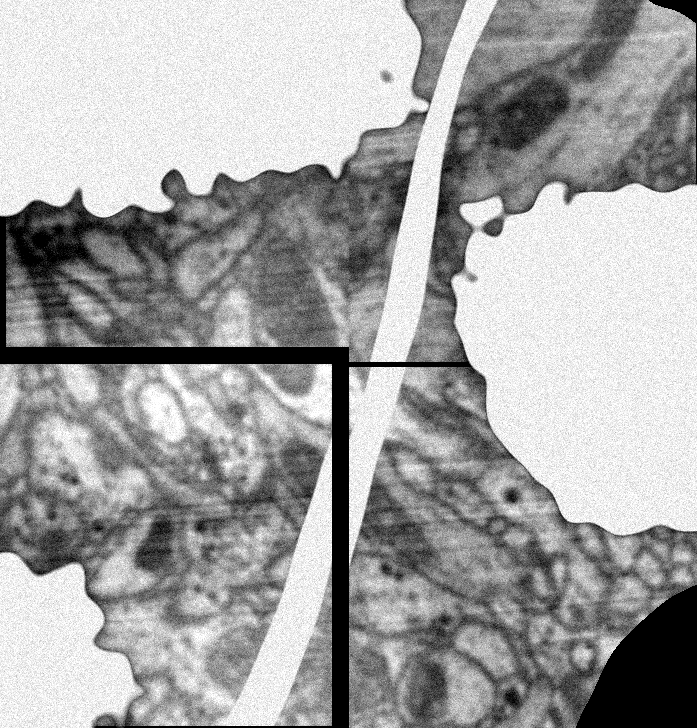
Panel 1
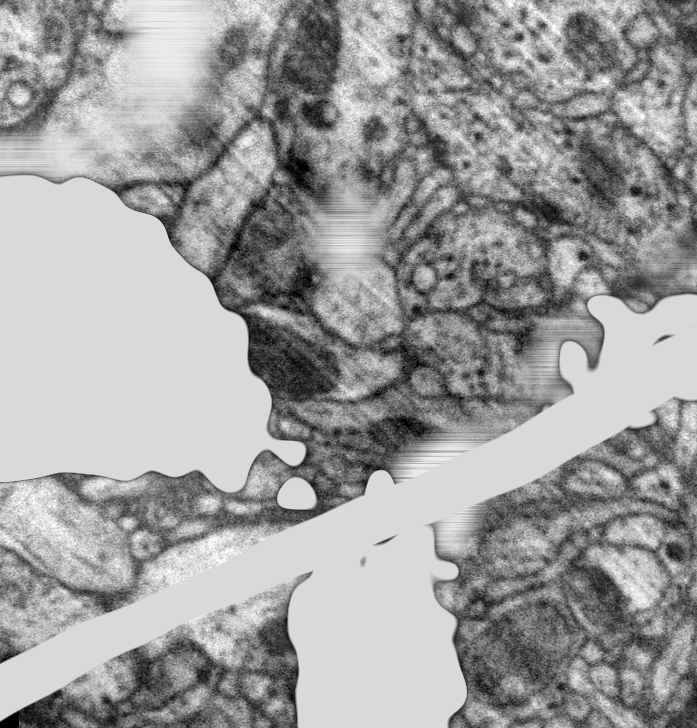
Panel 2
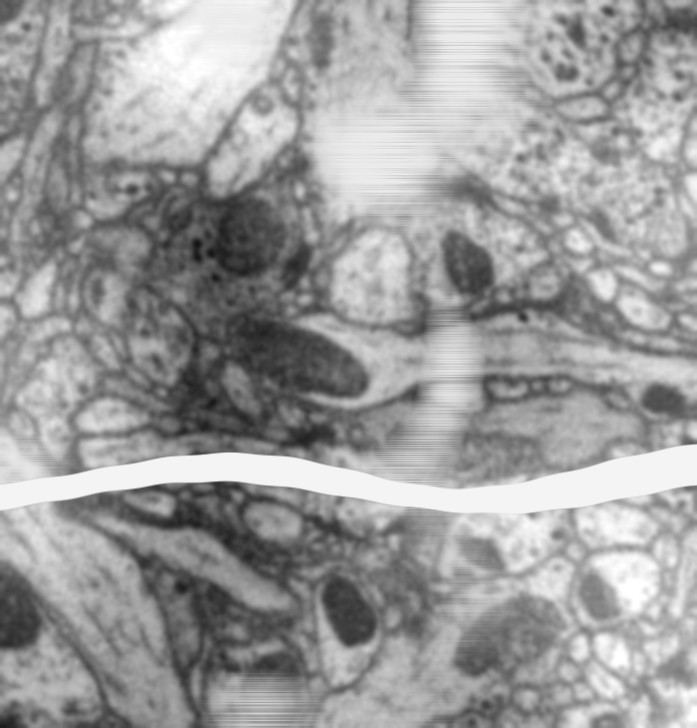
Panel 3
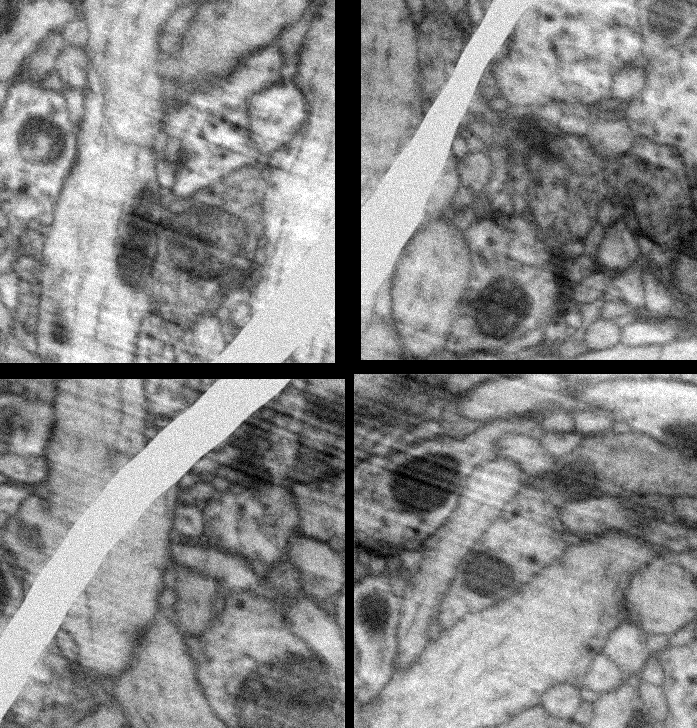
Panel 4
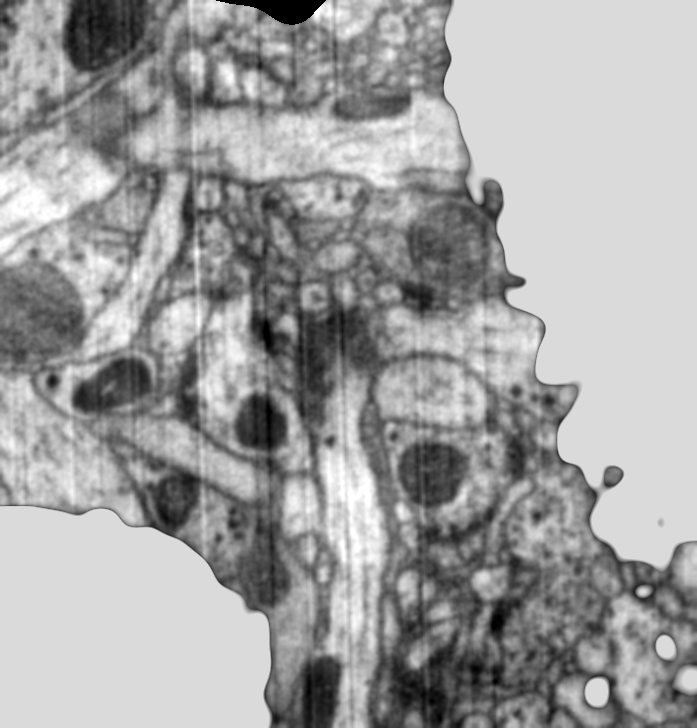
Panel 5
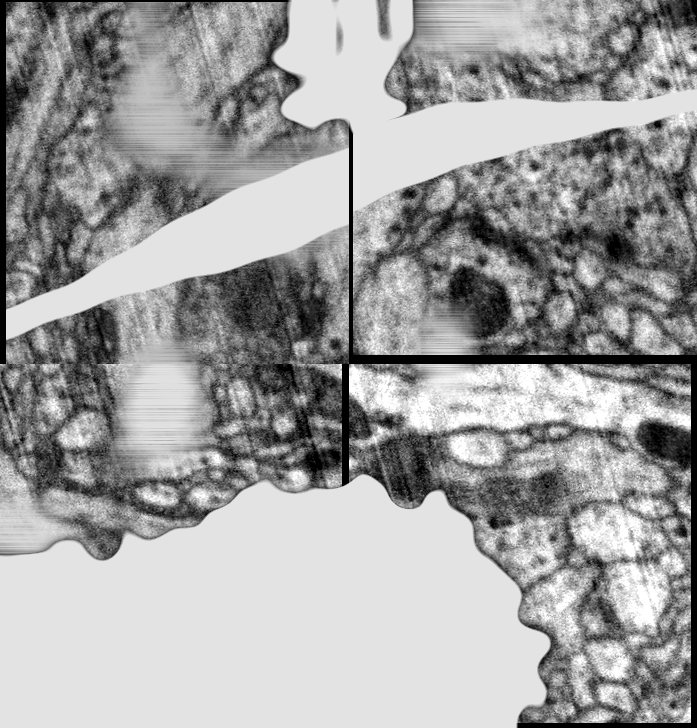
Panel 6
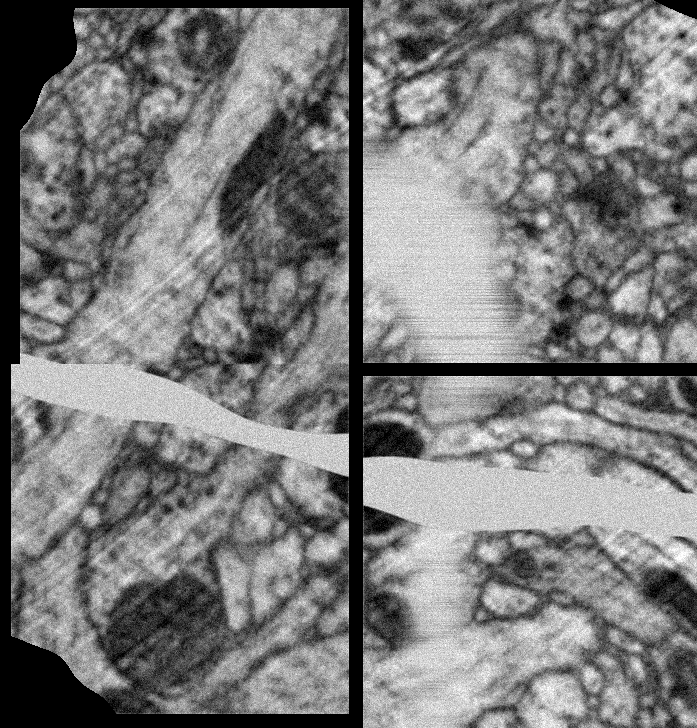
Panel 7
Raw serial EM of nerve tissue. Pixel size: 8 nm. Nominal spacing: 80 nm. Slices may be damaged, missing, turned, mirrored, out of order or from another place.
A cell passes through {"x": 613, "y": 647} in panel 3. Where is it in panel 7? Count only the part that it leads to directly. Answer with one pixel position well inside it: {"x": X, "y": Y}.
{"x": 497, "y": 726}

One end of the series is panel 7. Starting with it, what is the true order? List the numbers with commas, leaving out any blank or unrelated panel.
7, 4, 5, 6, 3, 1, 2

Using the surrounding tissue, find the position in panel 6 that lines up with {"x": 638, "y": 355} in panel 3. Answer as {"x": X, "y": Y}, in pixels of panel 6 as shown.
{"x": 642, "y": 399}

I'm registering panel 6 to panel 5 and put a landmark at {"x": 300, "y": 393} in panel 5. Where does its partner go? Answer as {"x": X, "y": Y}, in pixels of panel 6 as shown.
{"x": 377, "y": 441}

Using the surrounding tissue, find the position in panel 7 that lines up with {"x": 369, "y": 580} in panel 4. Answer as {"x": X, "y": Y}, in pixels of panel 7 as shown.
{"x": 281, "y": 539}

